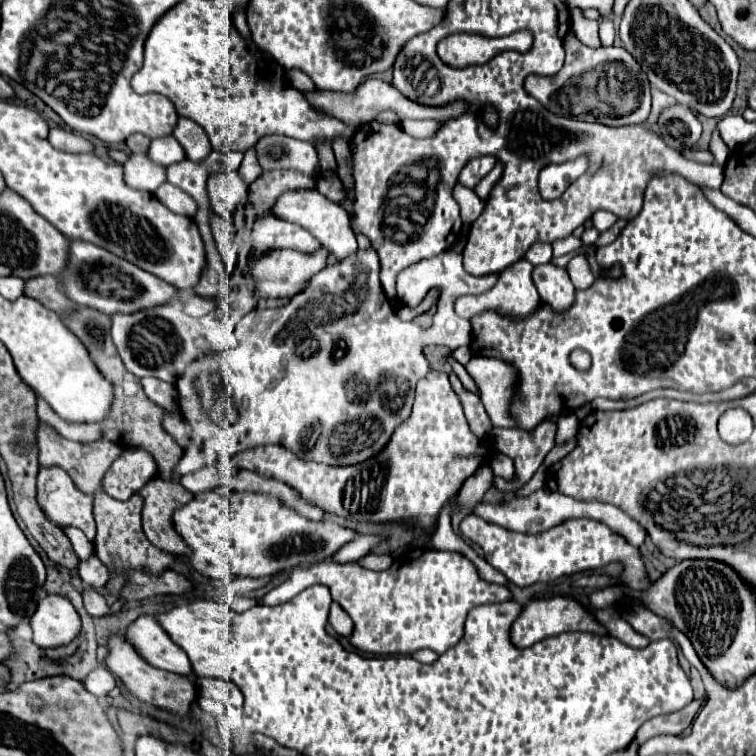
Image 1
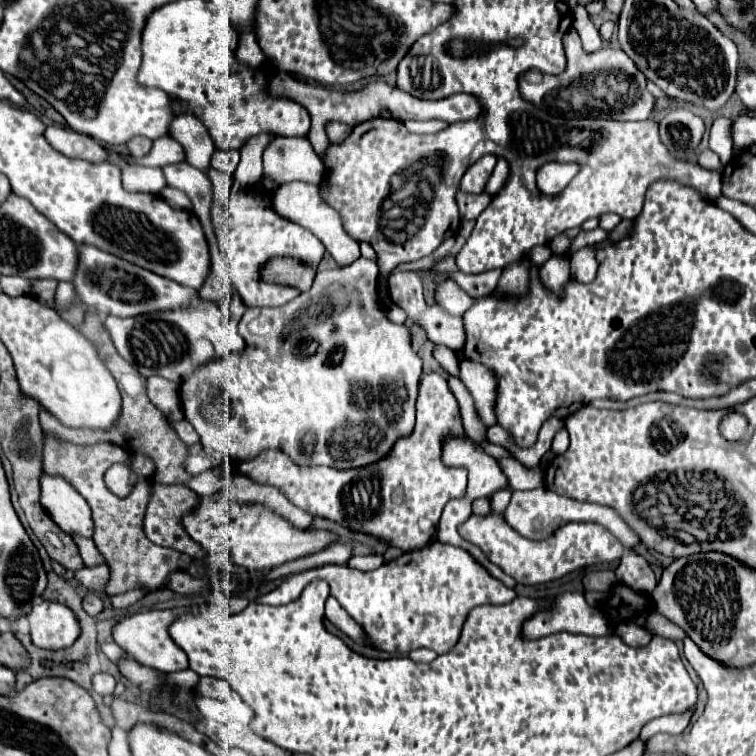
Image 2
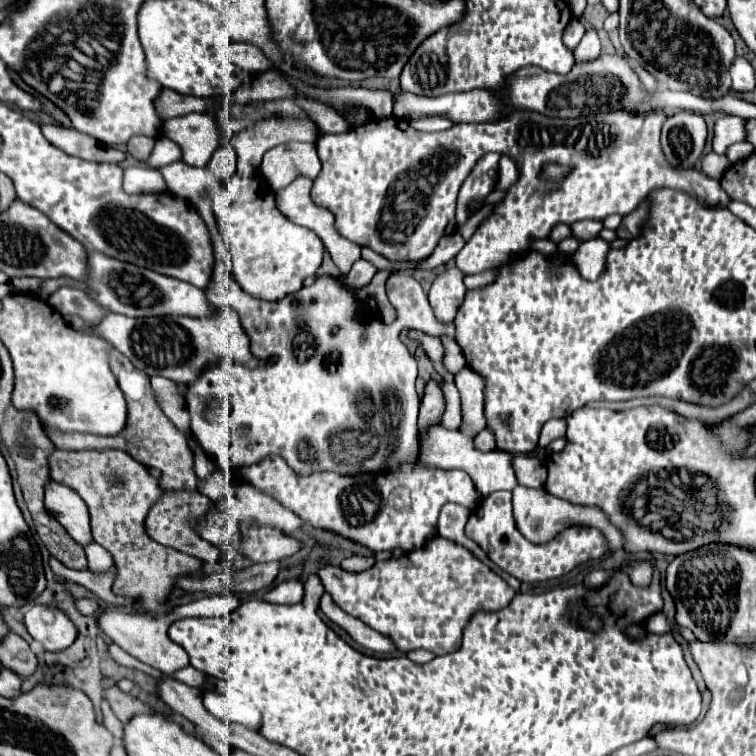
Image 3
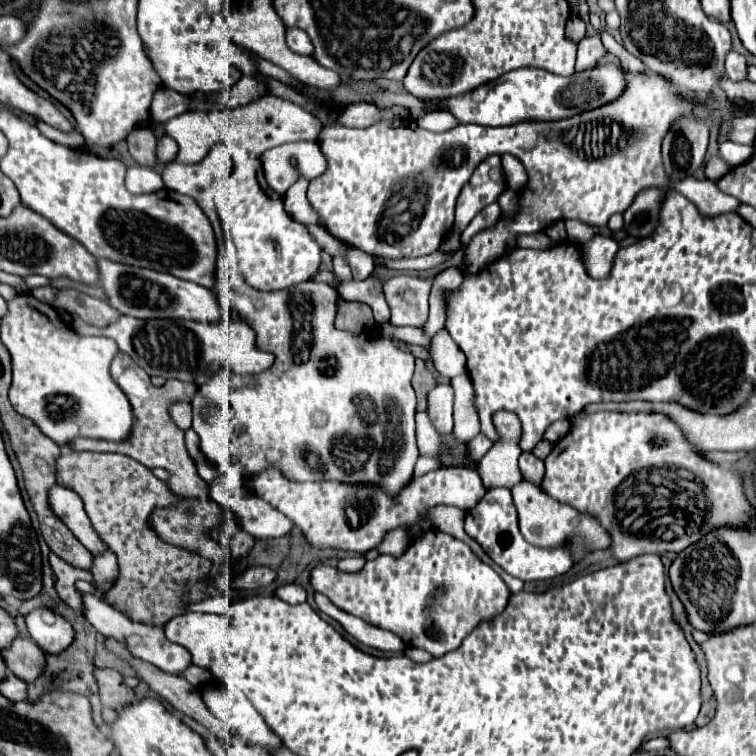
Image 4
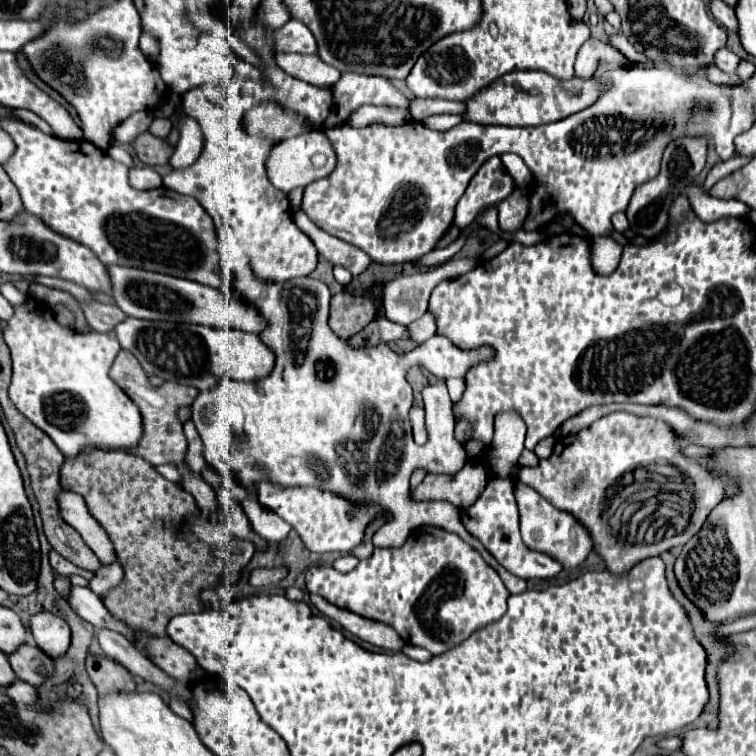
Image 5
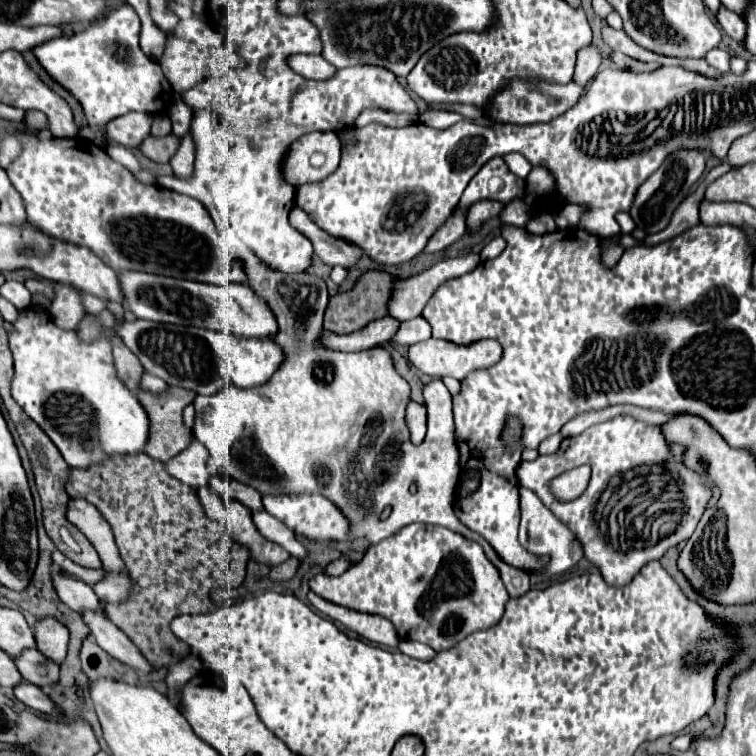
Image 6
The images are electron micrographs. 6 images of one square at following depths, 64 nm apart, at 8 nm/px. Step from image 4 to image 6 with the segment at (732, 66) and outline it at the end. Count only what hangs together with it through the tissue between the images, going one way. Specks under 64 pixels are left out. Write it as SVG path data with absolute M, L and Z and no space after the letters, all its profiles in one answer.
M714 48L708 52L706 56L706 62L714 68L718 68L720 72L730 72L730 60L732 60L732 54L726 52L726 50L720 50L720 48Z

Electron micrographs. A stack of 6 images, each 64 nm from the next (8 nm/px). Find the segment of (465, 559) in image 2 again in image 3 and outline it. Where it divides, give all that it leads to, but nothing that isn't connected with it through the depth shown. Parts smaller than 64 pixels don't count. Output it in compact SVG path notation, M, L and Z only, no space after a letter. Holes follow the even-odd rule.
M440 536L430 538L422 548L408 552L400 560L390 558L386 562L376 564L372 570L346 572L340 566L324 566L320 568L320 580L326 586L326 592L344 612L348 612L354 618L360 618L364 624L368 624L372 630L380 632L382 636L388 636L394 642L396 650L404 654L418 648L430 650L436 656L454 652L460 644L462 630L470 620L472 612L500 610L508 606L516 594L512 588L508 588L508 584L502 578L496 578L496 574L486 564L476 560L472 552ZM291 579L282 582L272 588L270 592L266 592L262 596L262 600L274 602L274 604L292 605L300 602L304 595L304 584L299 579Z

